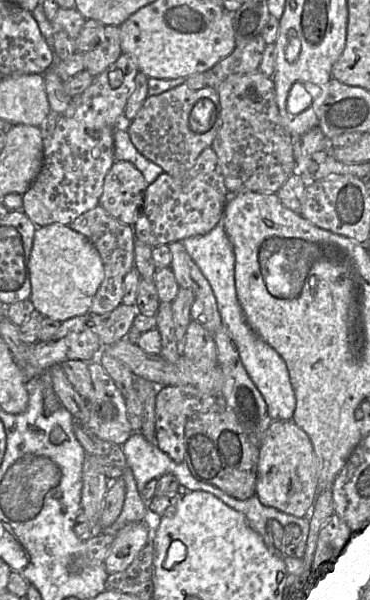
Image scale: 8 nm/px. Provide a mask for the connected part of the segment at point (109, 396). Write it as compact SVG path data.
M97 360L90 361L88 369L94 394L86 401L89 419L85 427L99 439L122 446L133 433L125 399Z

